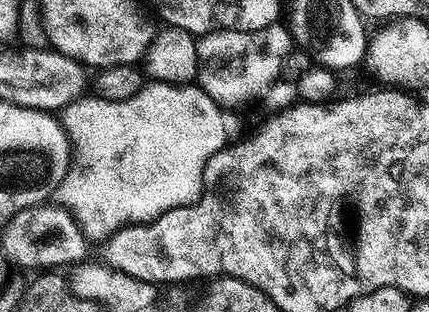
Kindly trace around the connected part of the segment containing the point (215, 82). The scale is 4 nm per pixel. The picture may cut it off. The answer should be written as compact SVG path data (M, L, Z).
M272 24L260 30L210 30L196 41L197 84L219 107L243 106L259 98L278 79L283 64L293 53L293 39L290 30L283 24Z

